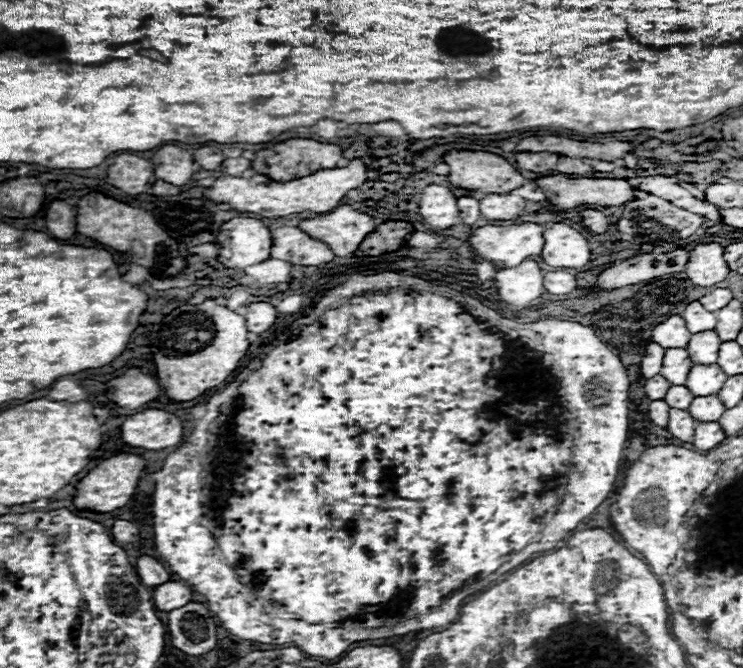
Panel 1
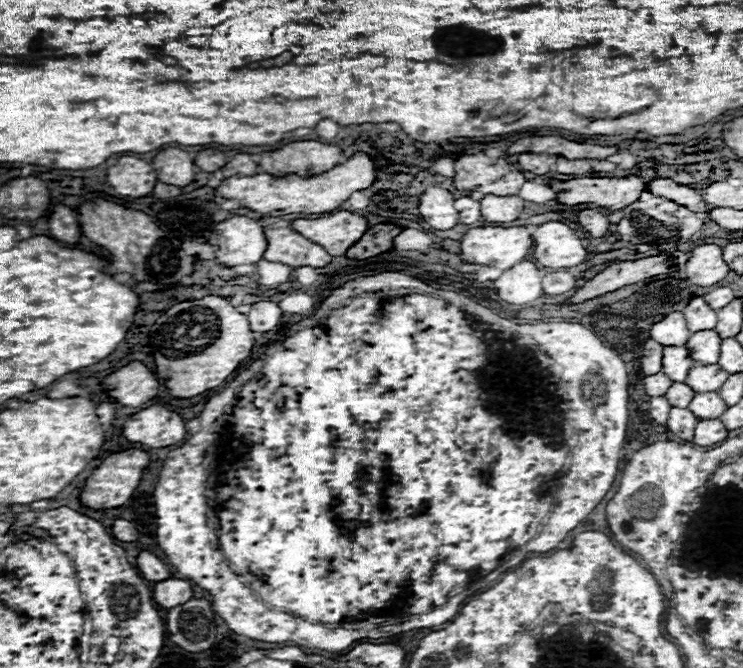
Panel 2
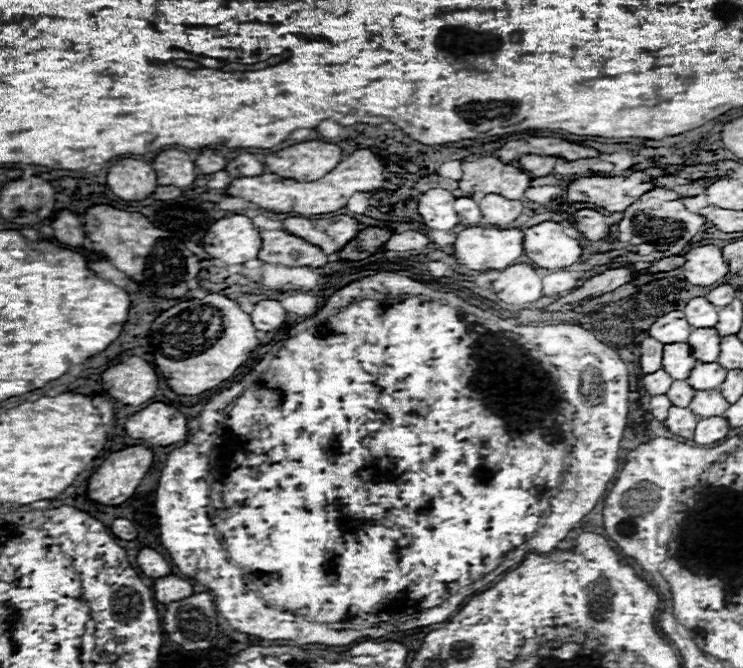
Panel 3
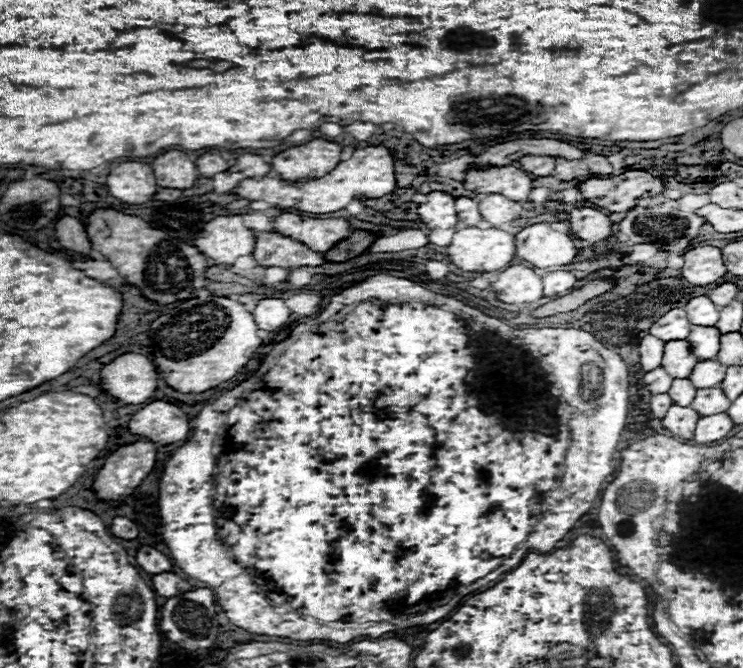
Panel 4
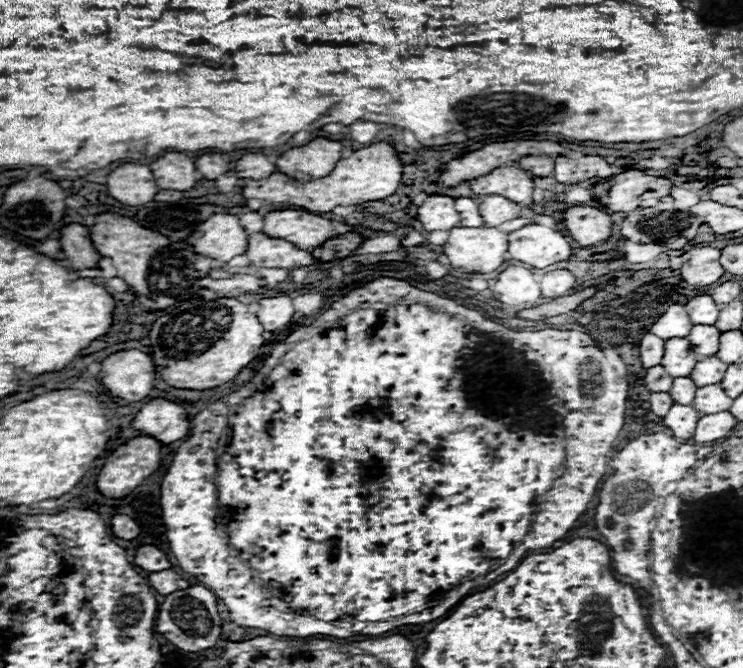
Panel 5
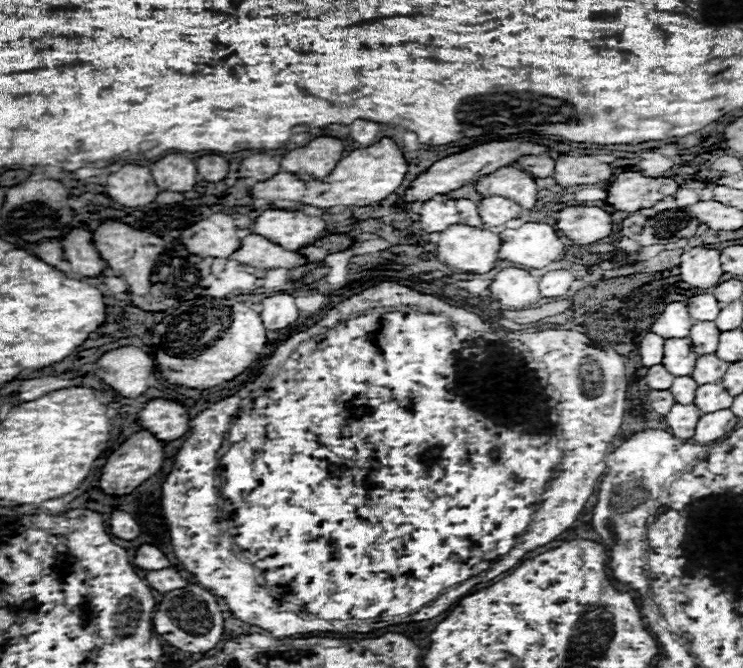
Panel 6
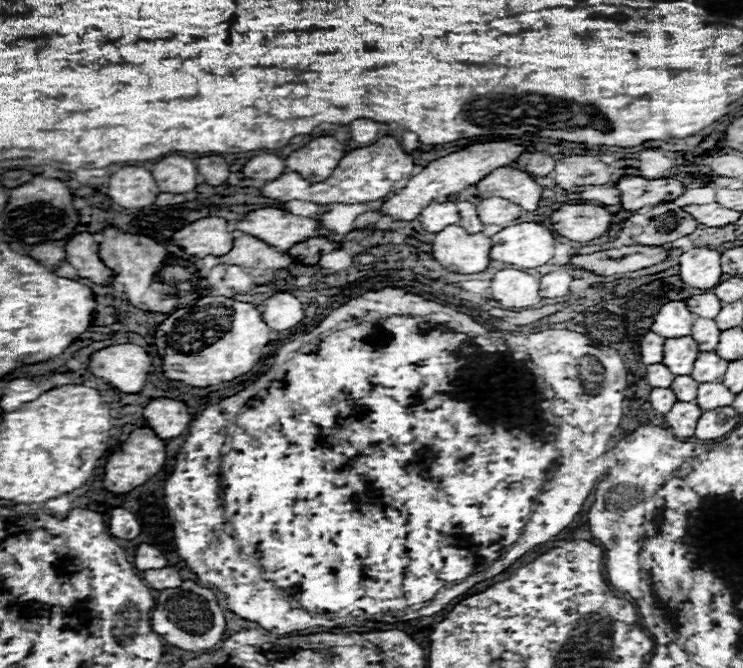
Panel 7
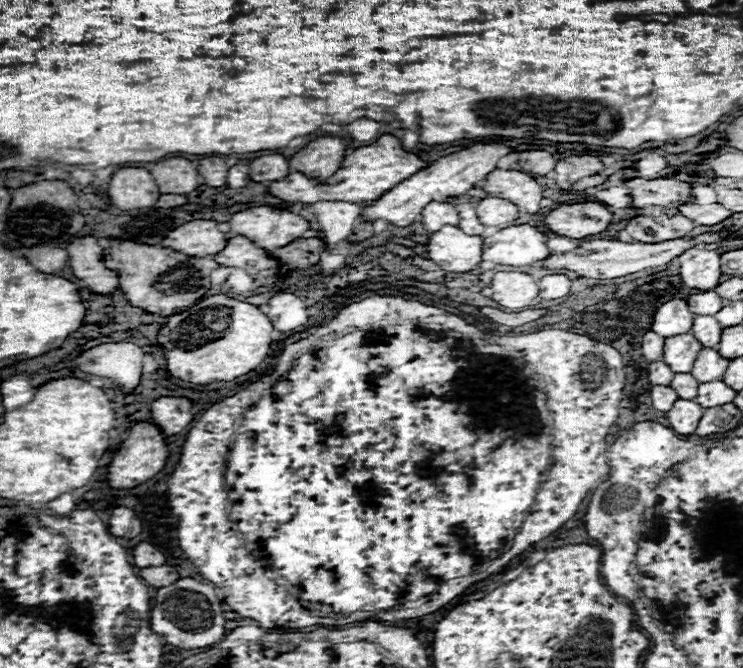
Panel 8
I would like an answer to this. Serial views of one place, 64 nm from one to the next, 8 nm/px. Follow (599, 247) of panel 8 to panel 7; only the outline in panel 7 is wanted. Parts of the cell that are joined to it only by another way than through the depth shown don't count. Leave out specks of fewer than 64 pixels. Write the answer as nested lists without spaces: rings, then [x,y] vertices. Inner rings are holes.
[[[624,246],[624,248],[610,248],[604,252],[594,254],[578,254],[570,260],[574,268],[584,268],[588,272],[596,272],[600,276],[620,274],[620,272],[634,272],[652,264],[662,262],[670,250],[654,248],[654,246]]]

